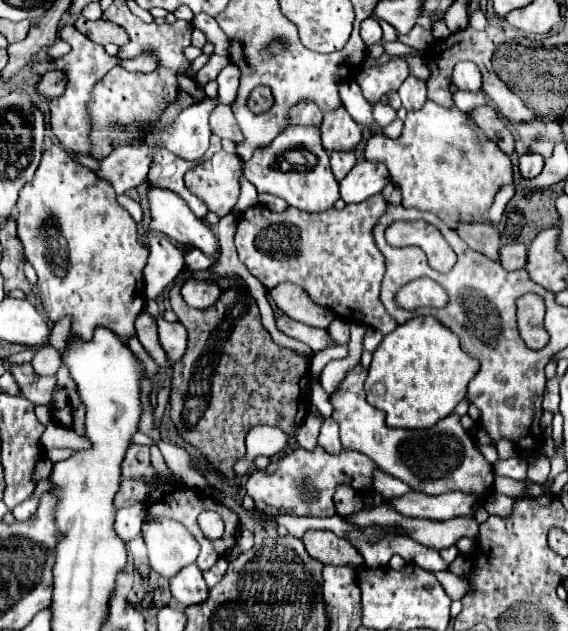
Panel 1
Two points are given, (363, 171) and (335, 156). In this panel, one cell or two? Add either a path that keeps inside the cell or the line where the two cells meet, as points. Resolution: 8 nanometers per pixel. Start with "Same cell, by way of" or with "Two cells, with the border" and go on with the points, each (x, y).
Two cells, with the border (339, 182), (341, 182), (347, 176), (347, 173), (349, 173), (349, 171), (356, 165), (356, 162), (359, 160), (359, 158)

